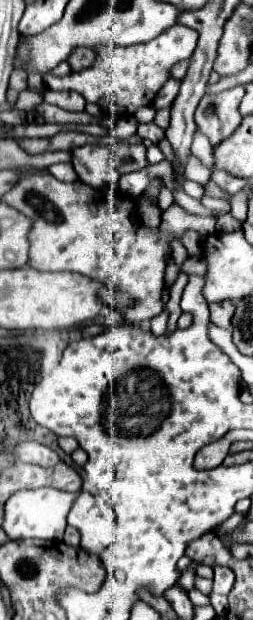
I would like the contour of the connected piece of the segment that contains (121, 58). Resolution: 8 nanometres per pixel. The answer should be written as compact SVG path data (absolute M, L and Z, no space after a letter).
M176 24L172 26L172 30L160 34L152 42L132 44L126 48L104 46L104 50L96 50L98 60L94 62L92 68L72 72L62 78L54 74L44 74L44 84L50 90L58 90L58 92L78 92L86 98L86 102L98 102L98 105L105 111L110 111L110 114L133 116L140 106L152 104L154 96L158 94L162 84L168 80L170 66L180 60L190 58L192 50L196 48L196 42L198 42L196 30Z

